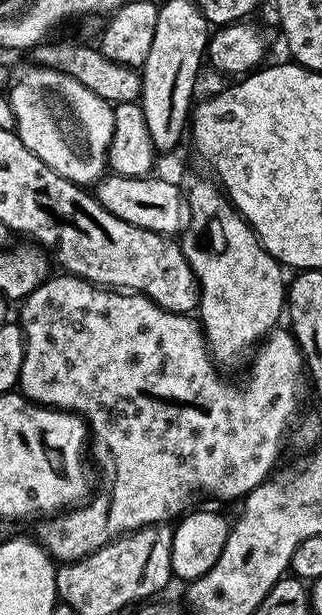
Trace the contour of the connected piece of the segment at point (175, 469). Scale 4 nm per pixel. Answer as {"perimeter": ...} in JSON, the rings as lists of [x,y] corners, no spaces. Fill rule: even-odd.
{"perimeter":[[[50,276],[49,280],[44,281],[38,289],[31,291],[29,297],[20,302],[21,317],[19,317],[19,324],[25,337],[25,354],[23,355],[19,389],[24,396],[31,401],[36,401],[38,405],[47,405],[62,411],[72,411],[83,418],[87,426],[87,437],[91,442],[92,460],[94,457],[105,468],[101,473],[102,479],[105,480],[105,486],[97,493],[98,499],[105,502],[100,505],[99,502],[90,500],[80,507],[74,507],[64,513],[50,516],[38,524],[41,526],[38,527],[37,533],[35,532],[36,540],[41,542],[41,546],[49,552],[49,556],[53,558],[54,562],[78,561],[95,551],[99,551],[99,547],[111,543],[117,537],[134,533],[137,529],[142,529],[148,525],[172,522],[174,519],[180,518],[190,508],[189,500],[196,493],[214,493],[217,497],[241,499],[247,492],[246,487],[262,485],[274,472],[273,464],[276,463],[277,456],[281,453],[281,440],[284,437],[286,440],[287,430],[294,418],[298,416],[297,392],[301,389],[303,358],[301,348],[297,346],[297,341],[293,338],[292,332],[288,328],[284,329],[284,327],[274,329],[270,336],[264,338],[263,344],[252,356],[251,364],[248,366],[248,369],[250,368],[249,378],[242,385],[228,385],[217,374],[219,372],[218,366],[209,356],[209,346],[205,343],[205,332],[201,330],[200,320],[196,316],[168,313],[166,309],[159,307],[151,298],[145,297],[141,293],[106,289],[100,285],[93,285],[89,281],[84,281],[82,277],[60,276]],[[225,477],[229,477],[229,481],[233,485],[225,485]]]}

